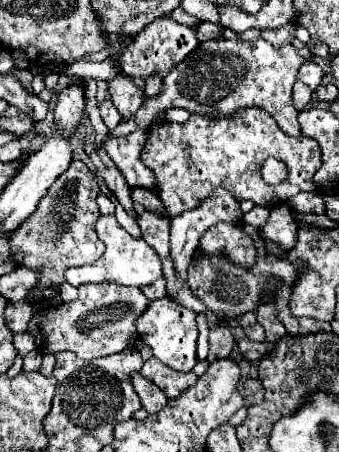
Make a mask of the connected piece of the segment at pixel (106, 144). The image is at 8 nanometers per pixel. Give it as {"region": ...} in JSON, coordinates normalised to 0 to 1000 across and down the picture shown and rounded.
{"region":[[[401,285],[366,303],[313,299],[301,312],[301,325],[324,343],[324,352],[342,361],[342,369],[360,378],[383,414],[431,409],[431,418],[448,418],[454,387],[413,356],[413,334],[419,334],[425,312],[431,312],[431,285]]]}

